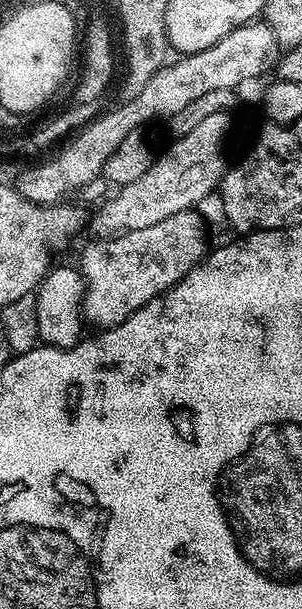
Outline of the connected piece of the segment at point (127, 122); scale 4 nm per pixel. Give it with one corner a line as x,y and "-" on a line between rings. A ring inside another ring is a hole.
252,22
235,28
225,38
221,38
213,46
200,52
192,52
179,58
176,64
164,63
145,88
136,96
124,99
124,104
116,103
108,107
102,114
88,121
66,141
67,145
56,151
53,161
36,163
34,167
18,173
19,184
17,191
26,200
34,204
58,204
70,194
74,188
82,184
91,184
95,179
103,176
105,162
129,138
129,134
139,132
142,124
150,120
159,120
162,116
173,118
189,102
209,94
209,90
238,89
239,84
259,76
276,67
281,56
281,47
274,30
266,22
-
260,23
260,24
259,24
-
72,139
72,140
71,140
-
71,140
71,141
70,141

